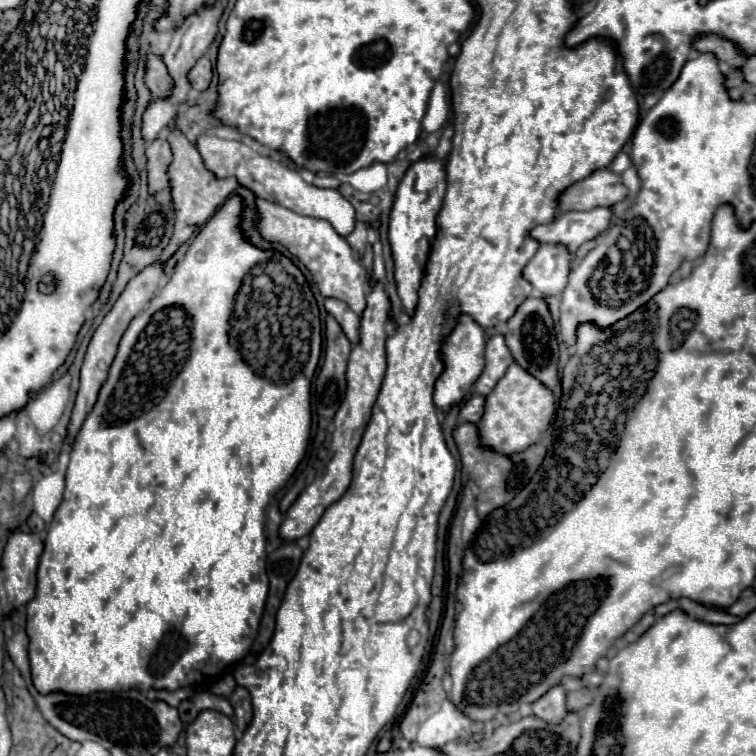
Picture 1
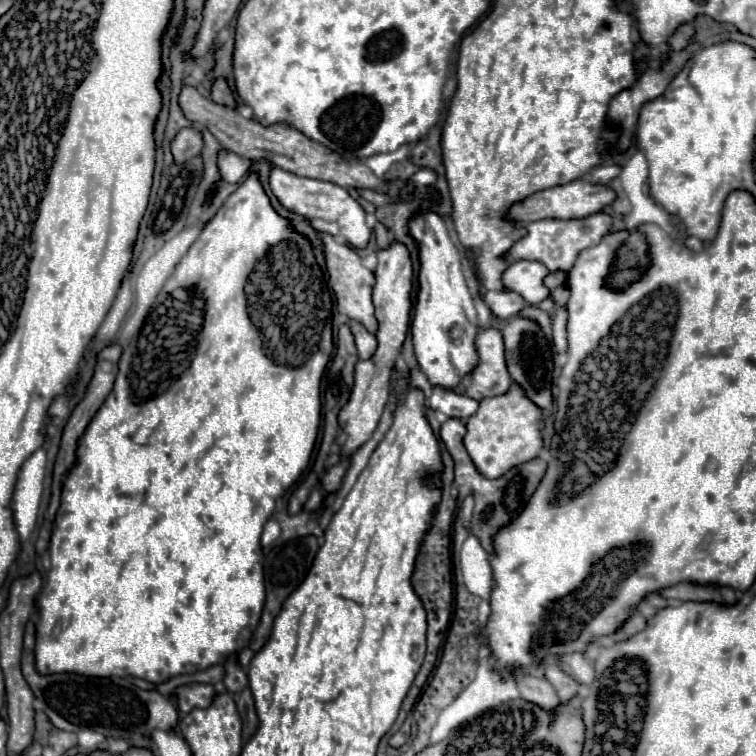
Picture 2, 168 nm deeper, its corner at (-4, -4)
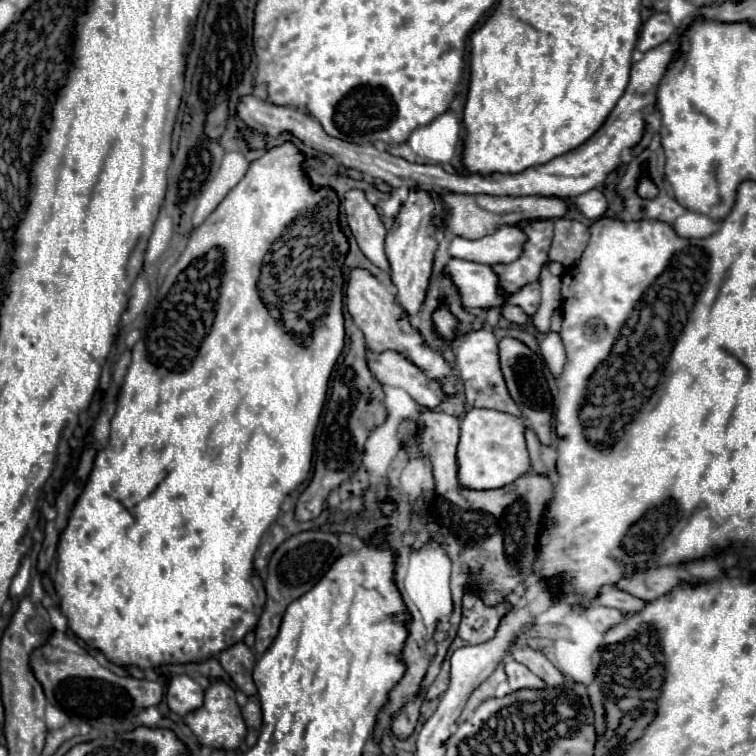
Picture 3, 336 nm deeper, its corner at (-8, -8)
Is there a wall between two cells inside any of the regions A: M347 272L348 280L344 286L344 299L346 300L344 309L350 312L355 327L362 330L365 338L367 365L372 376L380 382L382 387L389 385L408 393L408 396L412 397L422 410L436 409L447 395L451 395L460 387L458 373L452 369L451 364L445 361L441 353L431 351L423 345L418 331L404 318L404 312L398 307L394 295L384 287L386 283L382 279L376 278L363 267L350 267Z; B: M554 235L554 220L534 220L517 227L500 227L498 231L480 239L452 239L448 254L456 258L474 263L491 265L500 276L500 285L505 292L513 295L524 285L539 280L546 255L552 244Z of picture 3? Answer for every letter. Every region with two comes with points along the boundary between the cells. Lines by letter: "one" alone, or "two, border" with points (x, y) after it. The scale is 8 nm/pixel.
A: two, border (366, 348), (377, 353), (385, 349), (405, 352), (431, 378), (435, 378), (447, 394)
B: two, border (521, 226), (527, 239), (519, 257), (511, 263), (492, 266)

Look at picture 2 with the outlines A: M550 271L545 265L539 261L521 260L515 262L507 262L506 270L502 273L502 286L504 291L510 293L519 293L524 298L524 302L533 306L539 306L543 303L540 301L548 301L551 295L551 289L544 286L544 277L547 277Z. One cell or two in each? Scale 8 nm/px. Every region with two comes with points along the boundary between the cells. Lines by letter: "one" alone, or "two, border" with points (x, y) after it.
A: one

